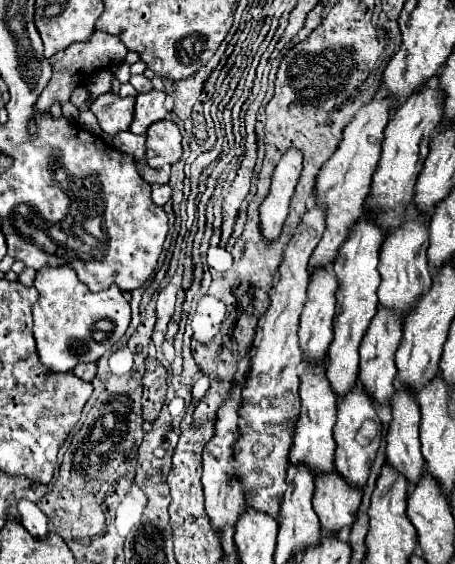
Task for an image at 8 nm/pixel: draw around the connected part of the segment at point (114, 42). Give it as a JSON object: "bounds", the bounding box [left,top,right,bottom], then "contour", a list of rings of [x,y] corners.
{"bounds":[34,32,128,116],"contour":[[[94,32],[90,42],[76,42],[74,46],[68,46],[64,50],[64,58],[52,66],[52,80],[48,82],[48,86],[44,88],[44,92],[40,94],[40,98],[34,106],[36,114],[50,116],[50,106],[52,104],[62,106],[62,104],[70,102],[70,96],[72,96],[74,88],[80,86],[80,82],[82,82],[82,76],[88,76],[88,74],[94,74],[94,72],[98,72],[102,68],[108,68],[112,64],[124,62],[126,54],[128,54],[126,44],[118,36],[112,36],[112,34],[106,34],[106,32]]]}

